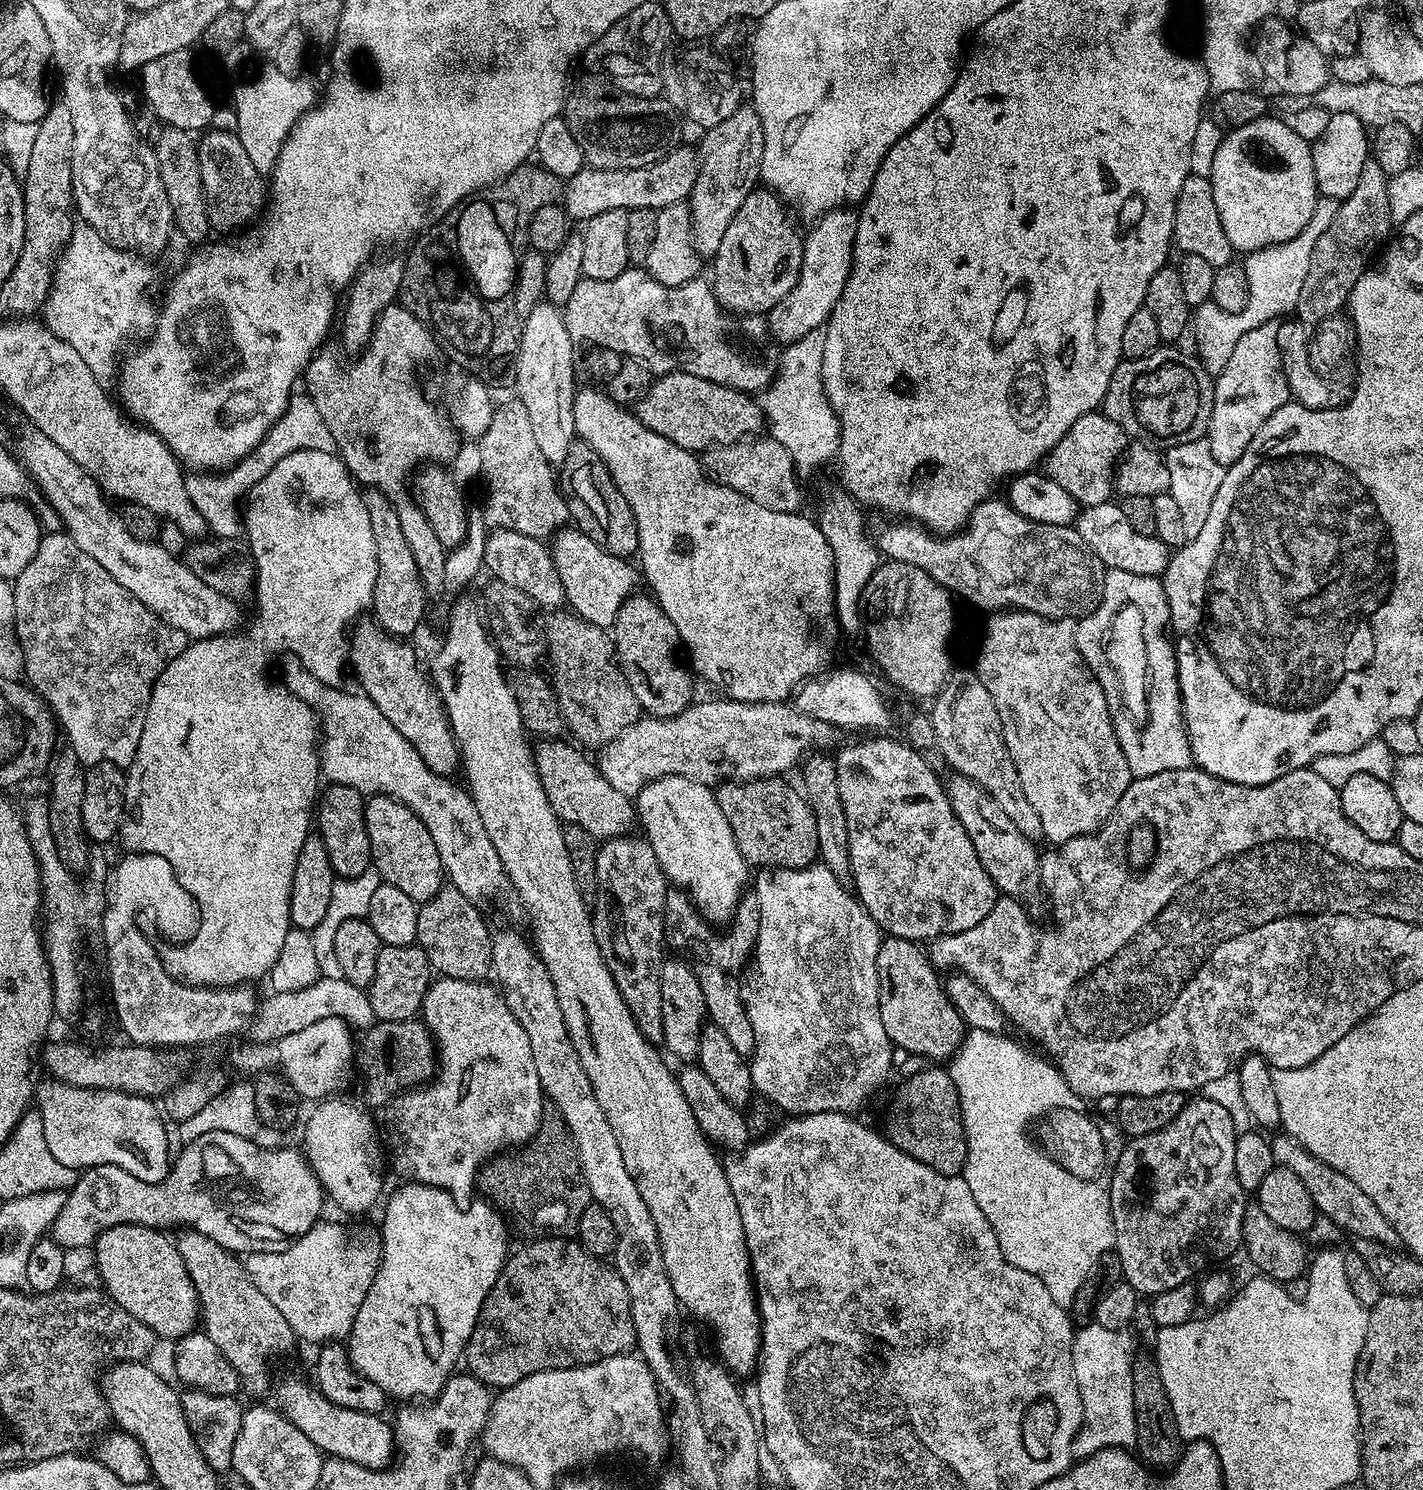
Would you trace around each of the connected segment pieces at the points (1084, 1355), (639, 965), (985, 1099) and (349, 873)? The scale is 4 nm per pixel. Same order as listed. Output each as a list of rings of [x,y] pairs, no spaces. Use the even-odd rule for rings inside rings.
[[[1089,1322],[1085,1328],[1077,1327],[1072,1338],[1072,1361],[1074,1378],[1082,1394],[1082,1414],[1084,1421],[1072,1443],[1072,1454],[1076,1460],[1093,1456],[1098,1450],[1107,1448],[1131,1449],[1136,1442],[1136,1423],[1134,1422],[1134,1378],[1132,1377],[1133,1337],[1124,1330],[1106,1330],[1106,1326]]]
[[[627,834],[603,841],[596,850],[596,873],[598,888],[592,912],[592,925],[598,946],[602,950],[602,958],[614,974],[614,982],[642,1034],[650,1041],[660,1042],[664,1038],[662,1026],[662,966],[666,959],[666,933],[664,931],[664,903],[670,887],[670,881],[664,875],[658,862],[658,854],[654,854],[654,846],[643,835]]]
[[[968,1028],[960,1050],[952,1057],[947,1070],[950,1078],[954,1078],[960,1095],[962,1122],[968,1139],[962,1175],[966,1186],[970,1186],[970,1194],[974,1194],[974,1202],[978,1202],[982,1214],[986,1214],[986,1222],[990,1222],[1006,1262],[1018,1266],[1018,1270],[1026,1270],[1026,1274],[1034,1274],[1042,1286],[1050,1290],[1050,1298],[1054,1298],[1058,1306],[1071,1309],[1080,1287],[1095,1270],[1100,1255],[1113,1251],[1116,1235],[1107,1191],[1099,1188],[1099,1183],[1095,1181],[1070,1174],[1041,1151],[1033,1137],[1032,1140],[1028,1137],[1028,1120],[1043,1117],[1046,1112],[1044,1100],[1056,1100],[1060,1096],[1060,1088],[1062,1092],[1059,1068],[1040,1056],[1015,1044],[1008,1034]]]
[[[328,784],[319,793],[318,803],[314,808],[314,824],[326,846],[326,854],[330,854],[330,866],[335,870],[337,877],[354,878],[372,867],[370,834],[366,834],[364,817],[365,803],[365,793],[345,784]]]

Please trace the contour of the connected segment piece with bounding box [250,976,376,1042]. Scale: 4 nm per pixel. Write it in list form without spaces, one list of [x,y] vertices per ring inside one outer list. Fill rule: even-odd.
[[[319,977],[314,983],[306,988],[286,993],[283,990],[277,990],[273,996],[268,996],[259,1001],[256,1014],[250,1021],[251,1039],[256,1042],[271,1042],[278,1038],[286,1038],[288,1034],[294,1034],[305,1027],[322,1020],[323,1018],[340,1017],[344,1019],[351,1027],[360,1030],[371,1027],[375,1023],[375,1016],[373,1014],[373,1007],[370,1006],[367,991],[363,988],[354,986],[353,983],[346,982],[344,978],[324,978]]]

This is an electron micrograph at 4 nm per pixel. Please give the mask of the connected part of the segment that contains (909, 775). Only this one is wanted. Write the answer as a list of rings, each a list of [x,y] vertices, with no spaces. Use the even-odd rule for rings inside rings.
[[[872,734],[869,740],[856,740],[834,756],[838,794],[842,794],[846,828],[850,830],[850,880],[856,883],[855,895],[881,933],[888,936],[931,942],[937,936],[970,930],[996,905],[998,893],[994,882],[986,874],[986,866],[982,866],[970,834],[958,822],[941,777],[903,739],[891,740],[884,735],[888,734]]]

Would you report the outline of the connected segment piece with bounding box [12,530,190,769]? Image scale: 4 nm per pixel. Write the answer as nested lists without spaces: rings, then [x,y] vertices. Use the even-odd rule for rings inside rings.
[[[63,530],[48,532],[41,537],[37,553],[30,559],[29,565],[14,579],[12,593],[14,594],[14,631],[24,655],[23,675],[32,691],[48,705],[53,717],[58,721],[63,735],[64,732],[68,735],[67,747],[78,757],[81,765],[91,766],[110,762],[127,769],[133,758],[136,757],[138,742],[142,738],[142,726],[146,726],[146,710],[150,706],[150,694],[154,690],[154,682],[158,678],[158,674],[162,674],[164,667],[174,658],[178,658],[178,654],[182,654],[182,650],[188,648],[190,637],[182,634],[182,630],[174,630],[166,622],[162,622],[162,618],[155,616],[146,606],[142,606],[142,602],[138,602],[138,598],[134,598],[134,594],[130,594],[130,590],[118,586],[118,582],[114,582],[114,578],[110,578],[110,574],[106,574],[106,570],[102,570],[102,566],[98,566],[98,562],[94,562],[94,558],[90,558],[90,554],[86,554],[86,550],[78,550],[76,543]]]

